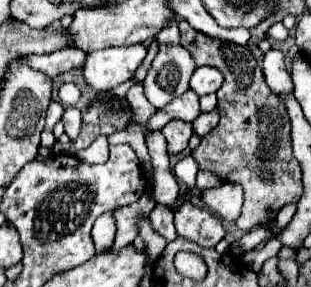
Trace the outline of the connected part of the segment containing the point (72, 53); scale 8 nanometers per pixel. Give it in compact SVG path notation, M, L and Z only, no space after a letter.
M69 46L65 50L41 54L41 56L35 54L35 56L27 56L27 58L29 58L31 68L45 72L49 78L55 78L57 74L63 74L63 72L69 72L75 68L81 70L85 64L85 56L87 56L87 52L83 52L75 46Z

